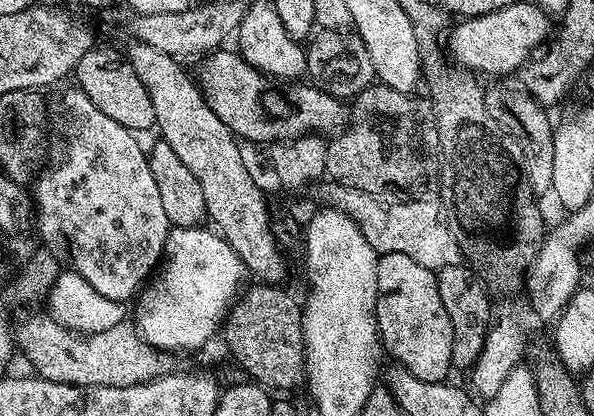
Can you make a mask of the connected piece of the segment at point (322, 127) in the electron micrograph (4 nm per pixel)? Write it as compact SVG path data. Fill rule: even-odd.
M221 48L203 59L198 73L198 85L208 99L210 108L222 124L248 142L290 142L305 134L335 136L342 133L350 121L350 110L341 99L322 92L311 84L292 84L283 94L277 83L254 69L235 49Z

